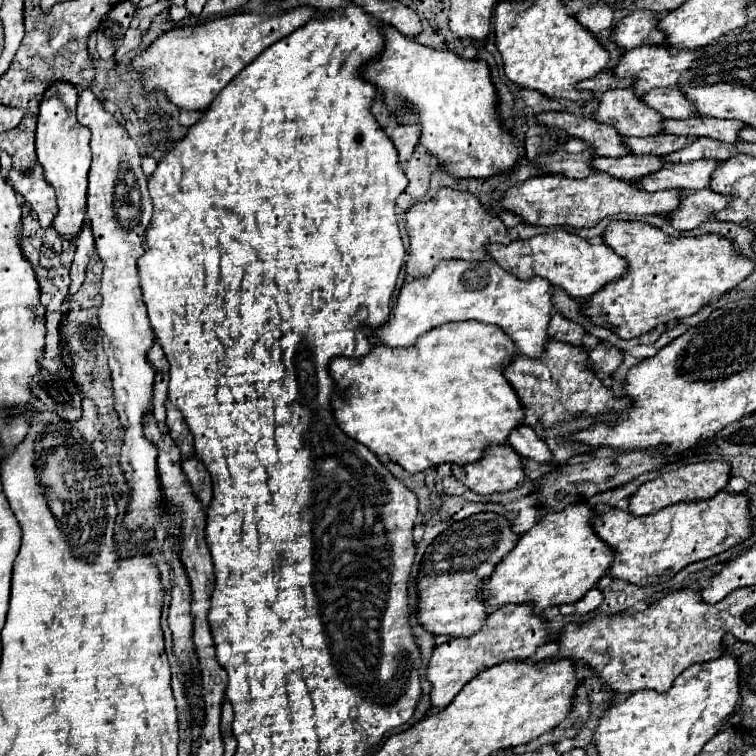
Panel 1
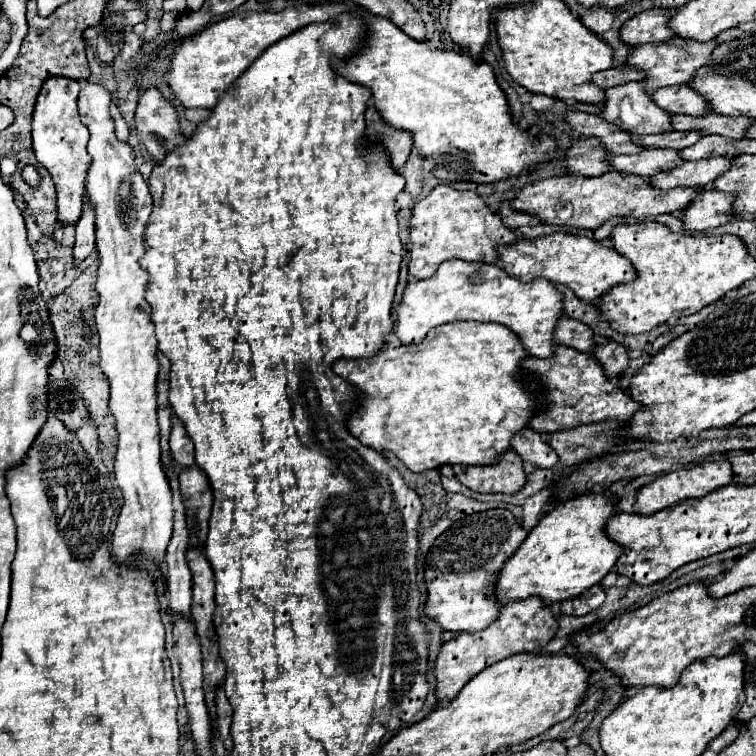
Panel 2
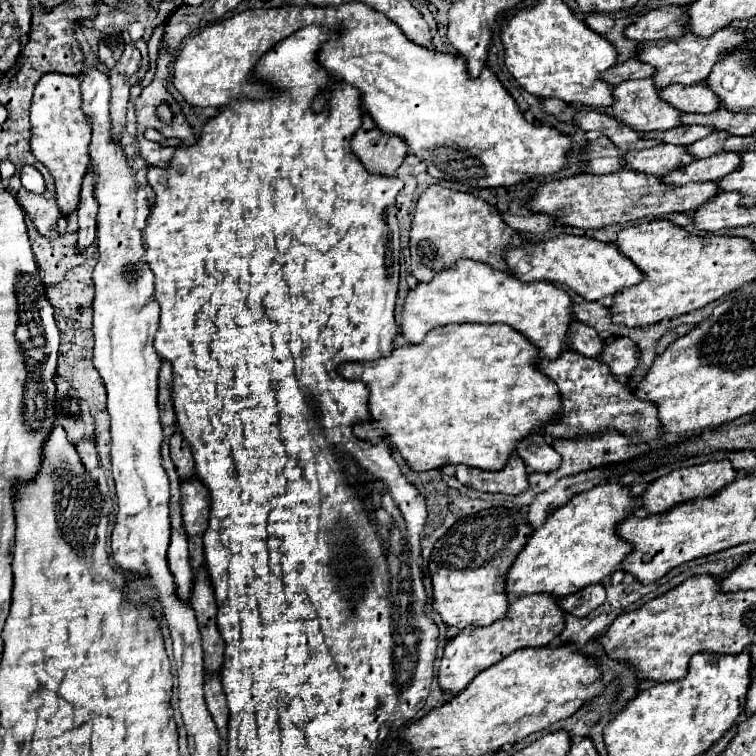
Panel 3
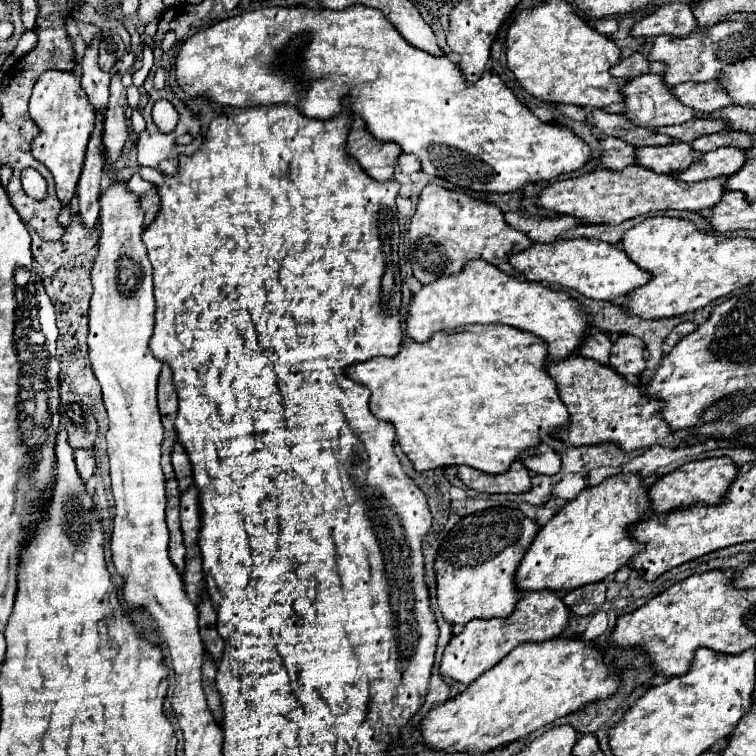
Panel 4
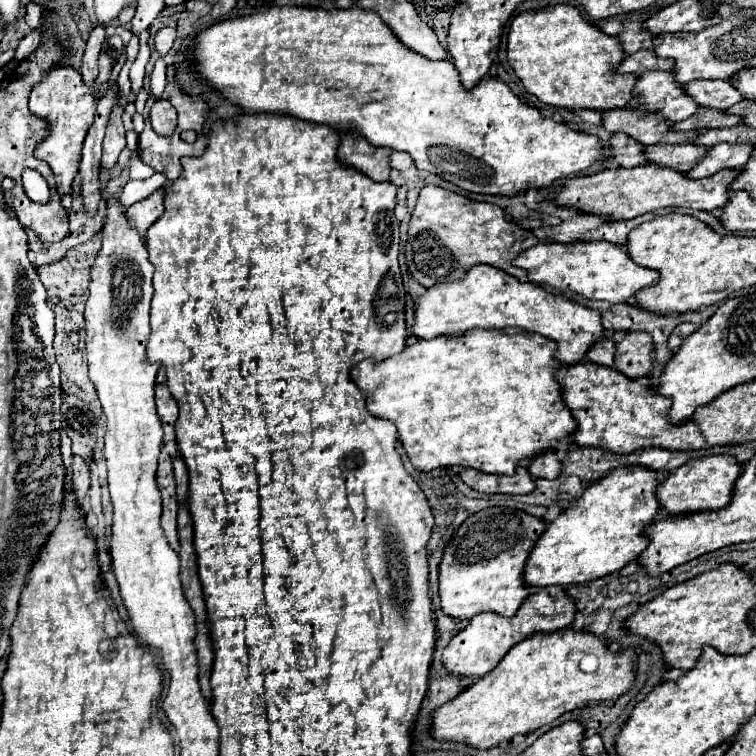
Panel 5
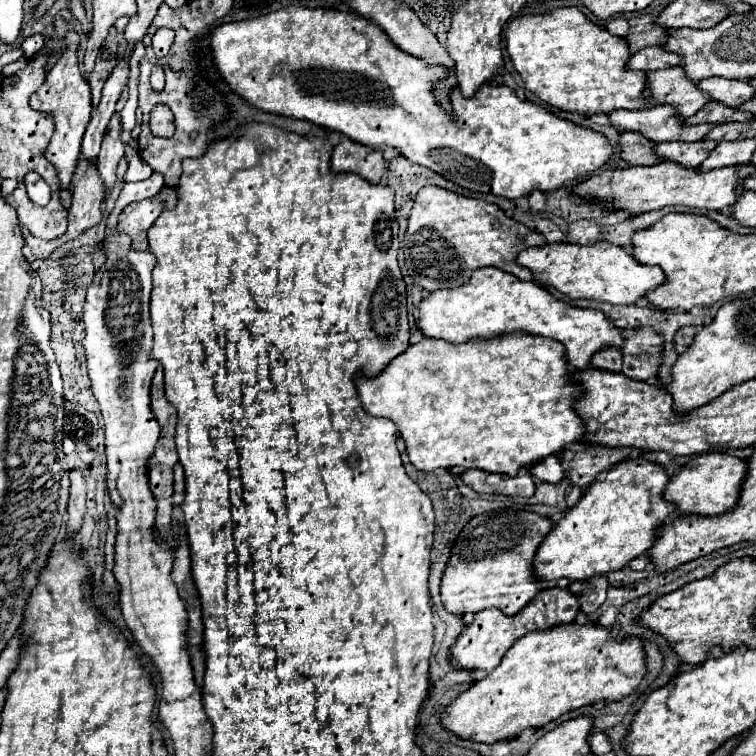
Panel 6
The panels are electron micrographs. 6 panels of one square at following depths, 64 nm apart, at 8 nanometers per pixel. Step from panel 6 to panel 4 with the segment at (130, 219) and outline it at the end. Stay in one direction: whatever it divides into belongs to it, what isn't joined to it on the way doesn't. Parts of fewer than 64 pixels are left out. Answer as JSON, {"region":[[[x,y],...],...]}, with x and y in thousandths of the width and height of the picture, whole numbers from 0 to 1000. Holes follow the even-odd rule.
{"region":[[[193,257],[193,259],[188,262],[188,275],[190,275],[190,280],[193,280],[190,294],[193,294],[193,299],[196,299],[198,291],[201,291],[201,286],[206,286],[206,283],[209,283],[209,275],[212,275],[212,270],[209,270],[209,257],[204,257],[204,259]]]}

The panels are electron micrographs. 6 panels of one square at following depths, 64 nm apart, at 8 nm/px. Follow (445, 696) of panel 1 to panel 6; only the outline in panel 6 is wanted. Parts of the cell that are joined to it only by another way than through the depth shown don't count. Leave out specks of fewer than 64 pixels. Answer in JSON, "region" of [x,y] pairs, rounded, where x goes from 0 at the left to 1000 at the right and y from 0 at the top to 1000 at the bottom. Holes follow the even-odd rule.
{"region":[[[722,778],[717,780],[712,788],[706,788],[706,794],[701,794],[685,812],[680,815],[669,815],[661,807],[638,807],[627,815],[627,823],[622,828],[614,831],[614,836],[603,844],[603,849],[595,854],[595,876],[601,884],[606,886],[640,886],[640,889],[651,889],[664,868],[675,860],[675,854],[696,841],[704,833],[725,833],[741,825],[754,825],[759,823],[762,812],[767,807],[767,799],[762,794],[762,788],[749,780],[749,778]]]}

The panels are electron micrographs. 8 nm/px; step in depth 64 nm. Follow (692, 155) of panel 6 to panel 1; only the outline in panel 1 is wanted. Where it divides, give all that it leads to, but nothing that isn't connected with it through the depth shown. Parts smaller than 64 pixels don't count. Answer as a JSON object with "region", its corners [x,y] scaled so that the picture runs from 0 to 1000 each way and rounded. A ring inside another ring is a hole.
{"region":[[[823,206],[823,209],[791,209],[780,212],[780,220],[788,228],[804,228],[804,233],[812,233],[817,238],[841,238],[849,233],[857,233],[860,228],[868,228],[873,220],[878,220],[876,209],[865,206]]]}

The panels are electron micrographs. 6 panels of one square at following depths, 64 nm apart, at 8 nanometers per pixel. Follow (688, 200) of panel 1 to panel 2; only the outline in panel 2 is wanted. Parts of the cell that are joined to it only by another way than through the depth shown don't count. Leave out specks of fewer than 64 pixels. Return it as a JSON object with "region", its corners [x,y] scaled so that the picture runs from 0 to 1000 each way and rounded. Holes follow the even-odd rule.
{"region":[[[929,251],[905,278],[902,296],[907,304],[934,304],[952,299],[974,286],[968,286],[968,265],[958,254],[947,251]]]}

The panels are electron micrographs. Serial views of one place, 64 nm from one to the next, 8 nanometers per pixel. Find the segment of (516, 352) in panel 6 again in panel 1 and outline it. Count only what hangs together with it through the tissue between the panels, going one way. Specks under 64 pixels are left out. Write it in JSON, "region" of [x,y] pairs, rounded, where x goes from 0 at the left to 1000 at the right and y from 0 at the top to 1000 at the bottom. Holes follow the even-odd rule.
{"region":[[[595,426],[595,429],[577,431],[577,434],[566,437],[563,442],[558,442],[550,450],[548,458],[540,458],[540,460],[516,460],[516,458],[508,458],[508,455],[497,455],[484,471],[476,471],[476,474],[452,474],[452,471],[450,474],[439,474],[437,481],[434,481],[434,489],[437,489],[439,503],[444,505],[444,521],[439,524],[439,545],[442,545],[444,561],[450,561],[450,569],[460,579],[481,587],[500,606],[511,603],[516,611],[529,614],[542,627],[558,624],[563,619],[574,619],[574,616],[587,614],[587,611],[608,614],[608,616],[624,614],[624,611],[630,611],[640,601],[640,593],[646,587],[667,587],[672,574],[693,553],[693,540],[690,540],[680,513],[664,497],[667,484],[675,481],[680,468],[683,468],[683,463],[680,463],[677,450],[672,450],[672,444],[667,444],[667,439],[661,439],[661,434],[653,434],[653,431],[646,431],[646,429],[635,429],[635,426]]]}

